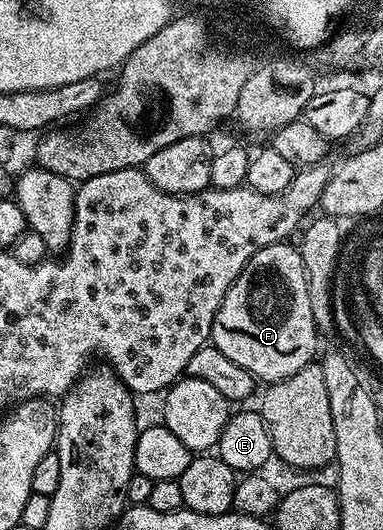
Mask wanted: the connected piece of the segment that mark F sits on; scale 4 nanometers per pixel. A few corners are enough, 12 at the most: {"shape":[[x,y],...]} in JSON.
{"shape":[[260,248],[212,345],[262,384],[315,361],[302,257]]}

